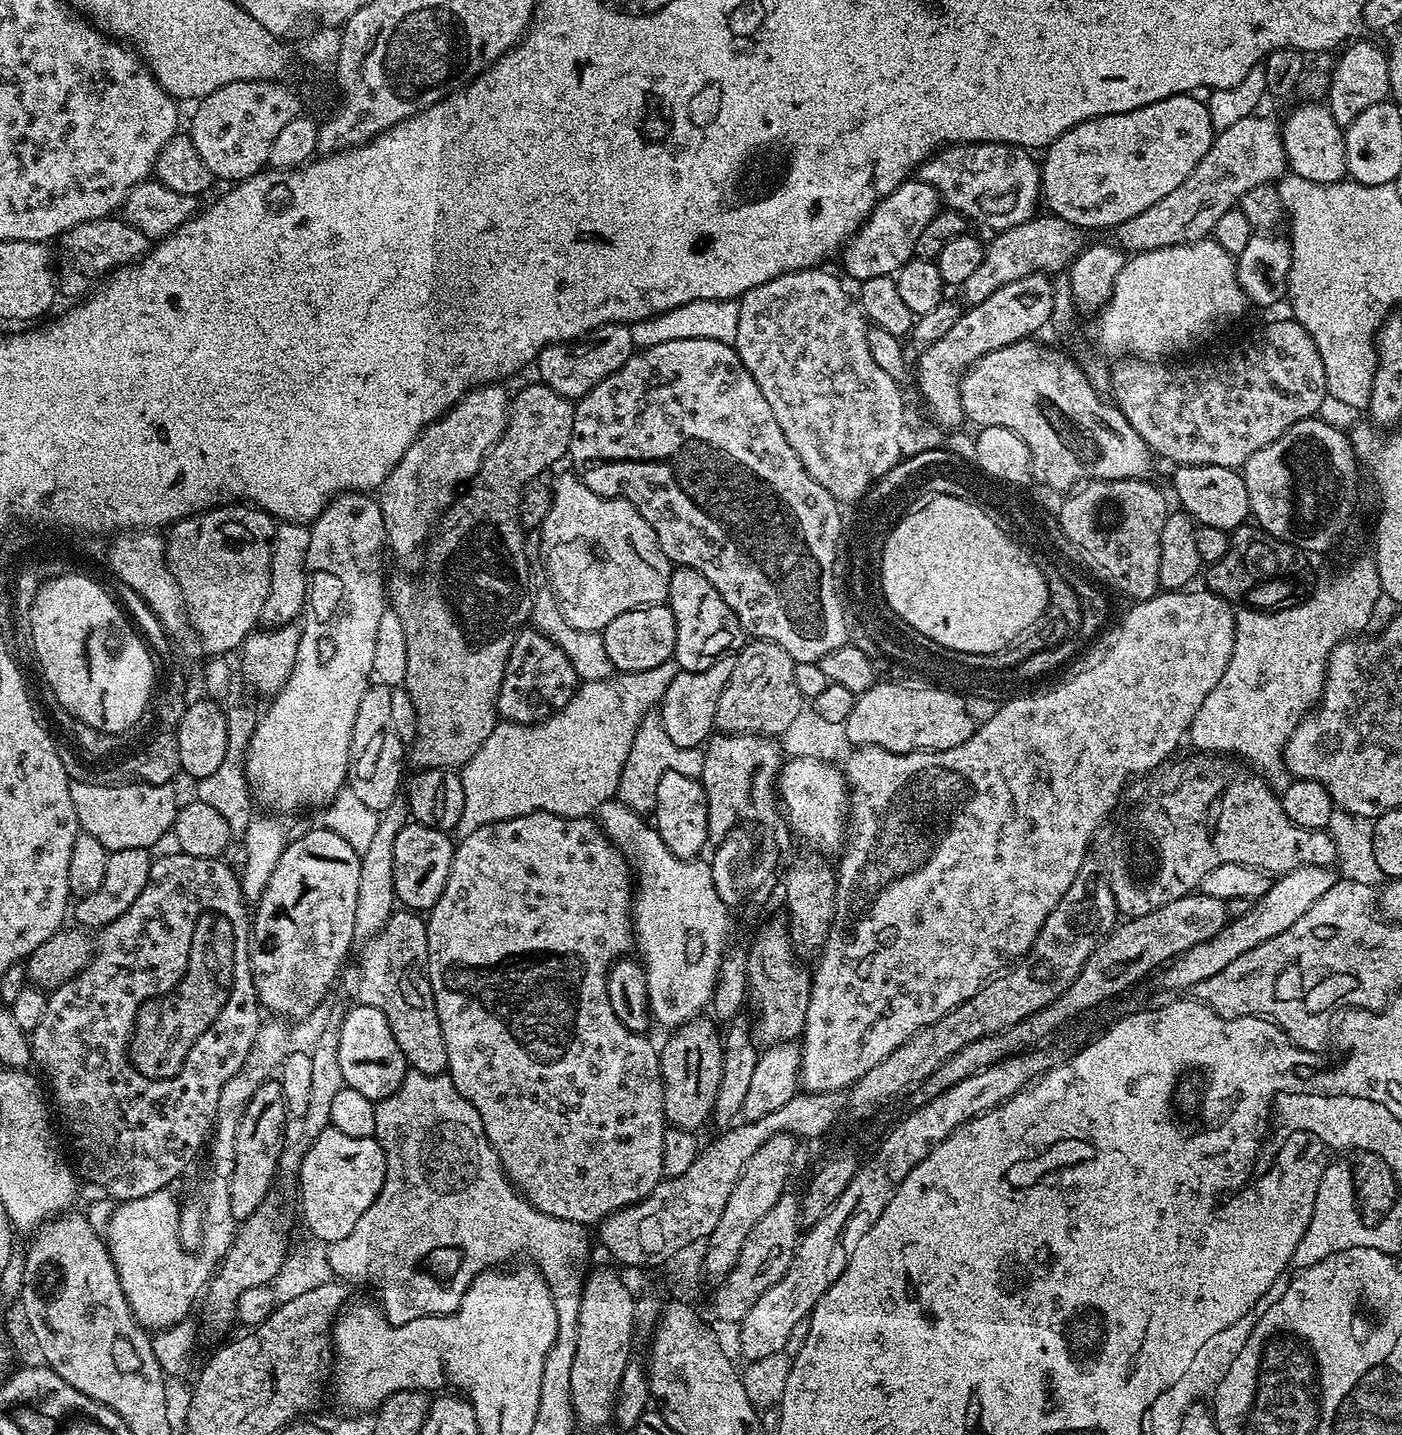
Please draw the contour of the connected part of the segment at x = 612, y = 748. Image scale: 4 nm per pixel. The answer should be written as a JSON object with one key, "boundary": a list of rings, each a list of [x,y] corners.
{"boundary":[[[671,659],[635,676],[621,672],[610,680],[586,680],[565,708],[539,724],[497,723],[490,738],[482,742],[482,750],[459,769],[464,801],[455,835],[463,838],[487,824],[531,812],[591,817],[602,802],[615,797],[622,766],[626,766],[628,749],[624,746],[632,743],[634,731],[632,680],[642,699],[655,701],[674,682],[677,671],[675,659]]]}

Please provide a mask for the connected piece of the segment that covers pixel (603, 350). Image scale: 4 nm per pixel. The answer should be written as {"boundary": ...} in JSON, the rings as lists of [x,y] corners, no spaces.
{"boundary":[[[603,324],[578,340],[565,340],[547,344],[534,361],[534,368],[540,371],[539,383],[550,386],[559,396],[573,402],[585,396],[598,382],[610,378],[632,357],[634,345],[632,329],[626,324]]]}

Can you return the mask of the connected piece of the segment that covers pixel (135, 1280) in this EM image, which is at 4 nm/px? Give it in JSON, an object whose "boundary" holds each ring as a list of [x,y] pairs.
{"boundary":[[[165,1190],[146,1194],[146,1198],[117,1203],[106,1231],[108,1253],[118,1272],[122,1294],[126,1294],[134,1318],[149,1330],[173,1328],[180,1320],[189,1319],[191,1312],[188,1311],[195,1304],[197,1307],[198,1297],[230,1250],[238,1231],[227,1211],[220,1210],[216,1224],[205,1223],[204,1243],[195,1250],[184,1248],[178,1238],[181,1201],[175,1200],[170,1193]]]}

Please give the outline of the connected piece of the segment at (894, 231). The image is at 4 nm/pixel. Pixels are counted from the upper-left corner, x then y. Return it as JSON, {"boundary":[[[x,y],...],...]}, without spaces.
{"boundary":[[[909,178],[899,184],[892,193],[864,219],[864,225],[848,239],[842,249],[844,268],[856,282],[866,278],[895,277],[903,264],[916,255],[916,243],[922,230],[941,211],[940,193],[926,186],[918,178]]]}

